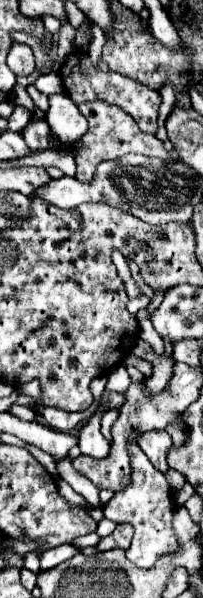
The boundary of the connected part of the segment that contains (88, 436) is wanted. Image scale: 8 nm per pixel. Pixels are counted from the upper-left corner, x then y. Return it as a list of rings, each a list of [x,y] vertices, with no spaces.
[[[96,412],[88,424],[84,424],[80,428],[80,450],[84,456],[90,456],[90,458],[106,458],[106,454],[110,452],[110,444],[108,440],[102,436],[100,432],[100,418],[102,418],[102,412]]]

